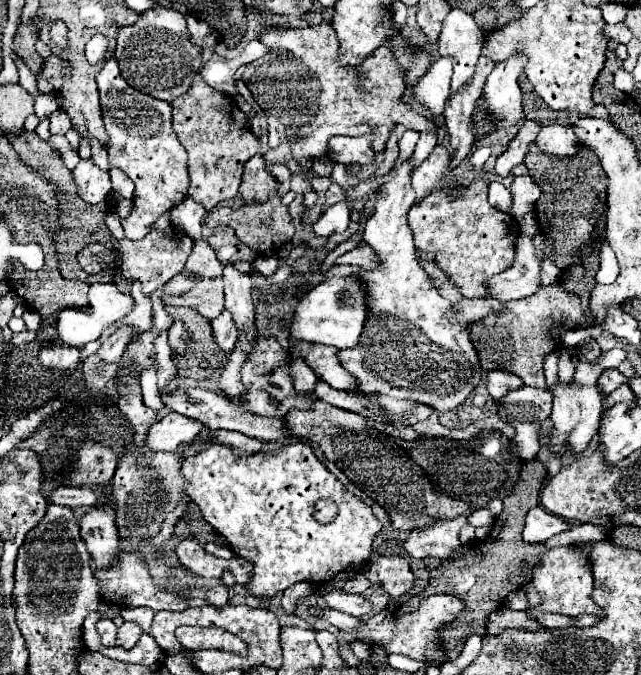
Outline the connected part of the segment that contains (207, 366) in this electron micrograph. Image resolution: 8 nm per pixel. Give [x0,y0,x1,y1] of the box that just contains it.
[168,306,224,380]

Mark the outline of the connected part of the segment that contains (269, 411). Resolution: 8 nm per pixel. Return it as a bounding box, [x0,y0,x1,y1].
[236,334,316,418]

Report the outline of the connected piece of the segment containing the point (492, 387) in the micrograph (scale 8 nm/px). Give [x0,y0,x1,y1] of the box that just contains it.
[488,372,524,400]

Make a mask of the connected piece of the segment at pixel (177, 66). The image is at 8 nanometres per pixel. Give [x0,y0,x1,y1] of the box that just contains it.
[114,6,202,102]

